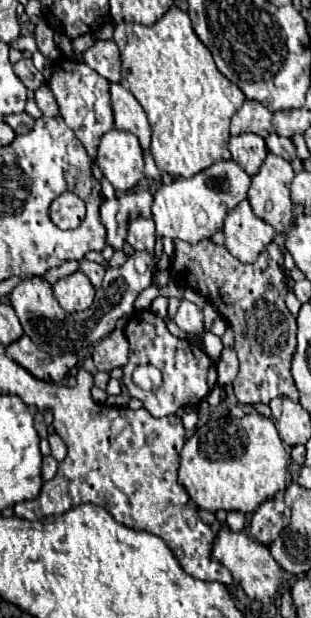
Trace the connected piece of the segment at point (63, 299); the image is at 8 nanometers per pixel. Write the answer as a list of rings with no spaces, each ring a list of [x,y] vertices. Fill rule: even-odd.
[[[76,271],[64,279],[58,279],[52,285],[52,293],[66,313],[76,313],[76,311],[84,311],[92,305],[96,291],[92,289],[92,283],[88,281],[88,277],[84,277],[84,273],[80,273],[80,271]]]

